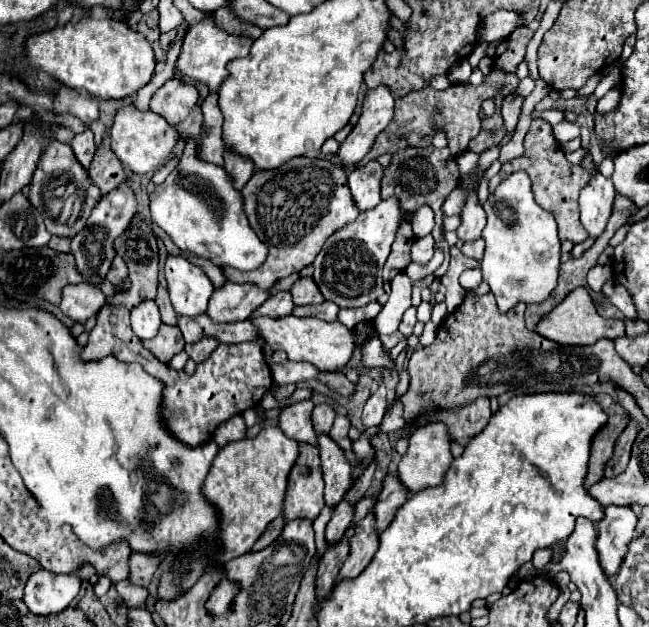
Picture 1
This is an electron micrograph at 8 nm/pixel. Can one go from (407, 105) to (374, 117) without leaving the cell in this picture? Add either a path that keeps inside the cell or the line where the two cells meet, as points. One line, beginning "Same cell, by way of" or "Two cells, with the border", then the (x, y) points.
Two cells, with the border (358, 167), (360, 160), (372, 149), (376, 138), (392, 121), (395, 99)

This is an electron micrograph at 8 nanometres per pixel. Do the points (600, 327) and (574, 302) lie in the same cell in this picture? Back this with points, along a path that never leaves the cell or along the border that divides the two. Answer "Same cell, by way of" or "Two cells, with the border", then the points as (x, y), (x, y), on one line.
Same cell, by way of (582, 320)

